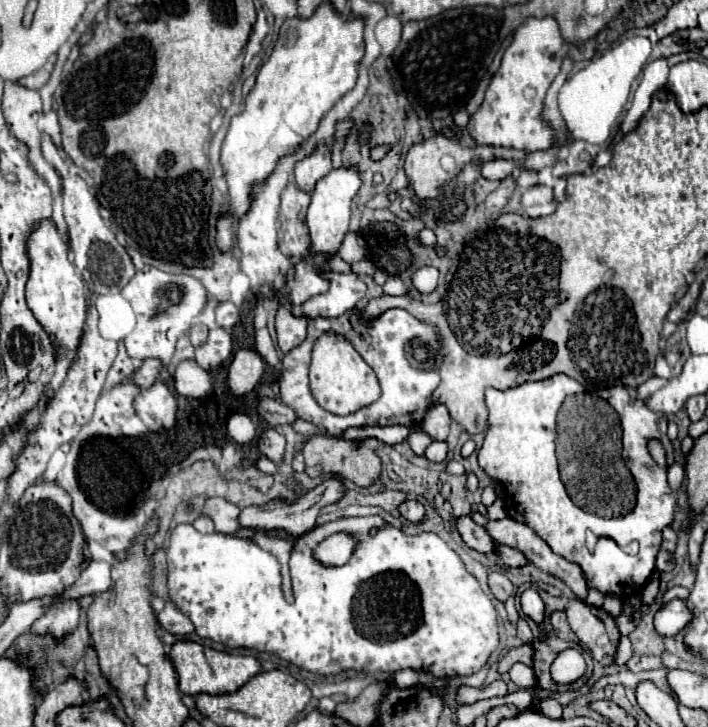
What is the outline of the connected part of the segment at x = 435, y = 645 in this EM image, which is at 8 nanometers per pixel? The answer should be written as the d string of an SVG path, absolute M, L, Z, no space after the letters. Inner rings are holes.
M368 516L368 518L342 518L336 522L328 522L324 526L316 526L314 530L302 534L300 538L296 538L294 548L292 548L292 556L290 556L290 574L292 574L292 586L294 586L294 604L288 604L284 600L282 594L282 580L280 580L280 562L276 560L274 554L262 550L260 546L256 546L252 540L248 538L234 538L234 536L226 536L220 532L212 532L212 534L200 534L194 526L190 524L178 524L172 530L170 536L170 546L168 546L168 588L170 588L170 598L176 604L178 610L184 610L184 614L188 614L188 618L194 624L194 630L200 638L210 638L214 642L222 642L224 646L230 648L256 648L262 652L272 652L278 654L280 658L308 670L314 674L338 674L342 670L356 670L356 672L400 672L404 668L412 668L412 670L422 670L426 674L432 676L470 676L476 674L490 658L490 654L496 650L498 646L498 614L496 608L490 600L488 594L484 594L484 590L480 588L478 580L474 578L474 574L470 574L462 562L462 558L434 532L420 532L414 536L402 534L402 530L386 524L380 516ZM376 526L378 534L372 536L370 528ZM332 534L350 534L356 538L358 546L352 552L352 558L340 566L340 568L324 568L320 566L314 558L312 558L312 550L328 536Z

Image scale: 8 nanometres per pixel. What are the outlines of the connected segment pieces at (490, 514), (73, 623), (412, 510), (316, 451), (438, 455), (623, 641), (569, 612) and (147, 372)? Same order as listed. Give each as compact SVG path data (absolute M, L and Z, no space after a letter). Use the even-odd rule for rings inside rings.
M497 498L497 500L489 507L487 507L487 517L489 520L499 520L506 517L506 511L504 510L503 500Z
M58 602L50 612L32 624L34 632L50 632L52 636L62 636L78 626L78 602Z
M404 500L400 506L398 506L398 510L400 510L400 516L402 518L406 518L408 522L422 522L424 520L424 514L426 514L426 510L424 510L424 504L420 504L418 500Z
M314 434L304 442L302 456L306 462L306 474L314 478L328 476L328 474L340 474L342 478L348 478L350 482L362 488L368 488L380 476L380 458L376 454L376 440L372 438L360 440L360 442L348 442L346 438Z
M434 440L428 448L426 448L426 458L430 462L444 462L448 454L448 442L438 442Z
M622 636L620 638L620 644L618 644L618 654L616 654L616 664L620 668L626 666L626 662L632 658L632 646L630 646L630 640L628 636Z
M540 590L540 596L546 604L546 620L550 618L552 612L564 610L578 640L590 652L594 652L594 660L598 660L600 664L614 662L614 648L616 648L618 632L612 634L610 626L614 626L614 618L610 614L606 614L602 608L590 606L578 598L562 598L562 596L554 598L554 596L546 594L544 590ZM602 636L608 636L610 640L600 640Z
M144 360L142 366L138 366L138 368L132 372L132 376L128 378L128 382L136 384L136 386L140 386L140 388L150 388L150 386L156 382L156 378L158 378L160 366L162 366L162 364L160 364L158 360Z

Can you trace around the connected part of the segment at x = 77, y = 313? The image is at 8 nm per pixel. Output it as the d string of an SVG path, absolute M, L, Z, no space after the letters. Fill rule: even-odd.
M40 220L28 234L26 250L30 258L30 276L26 282L26 302L36 320L54 334L60 350L72 350L80 344L86 322L86 290L80 272L66 256L66 244L58 236L52 220Z

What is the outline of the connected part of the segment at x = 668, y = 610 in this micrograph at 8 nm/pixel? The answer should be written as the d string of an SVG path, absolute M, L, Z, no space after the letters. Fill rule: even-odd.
M670 600L664 608L656 612L654 626L660 636L676 636L682 628L692 622L692 612L684 600Z

